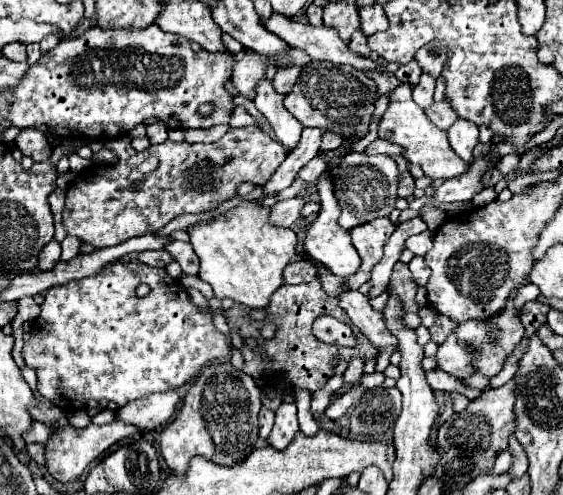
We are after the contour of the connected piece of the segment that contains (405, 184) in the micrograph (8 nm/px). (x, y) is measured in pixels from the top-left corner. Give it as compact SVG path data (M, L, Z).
M394 155L394 161L398 163L398 169L400 169L400 185L398 185L398 191L402 193L402 197L410 197L412 191L414 191L414 177L408 171L408 163L400 155Z

